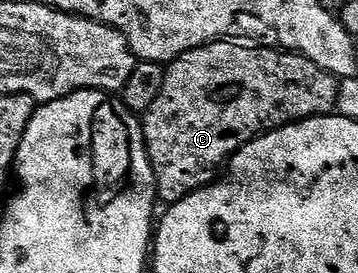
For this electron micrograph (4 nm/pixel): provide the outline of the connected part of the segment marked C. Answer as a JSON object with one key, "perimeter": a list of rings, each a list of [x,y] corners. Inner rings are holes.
{"perimeter":[[[224,39],[211,44],[204,44],[202,48],[196,48],[190,52],[184,52],[181,56],[177,56],[165,69],[163,91],[160,92],[159,98],[155,98],[155,102],[151,102],[149,109],[143,113],[145,144],[149,148],[149,157],[153,159],[153,173],[157,179],[158,201],[165,206],[177,204],[183,198],[191,195],[192,192],[198,192],[201,188],[207,187],[207,185],[218,179],[219,173],[232,160],[235,153],[245,144],[252,142],[256,136],[260,136],[262,132],[269,132],[272,128],[282,128],[285,124],[295,124],[299,120],[309,120],[313,116],[330,115],[337,107],[338,89],[338,77],[332,76],[331,73],[323,70],[318,64],[307,59],[307,57],[288,50],[250,46],[245,42],[230,42],[228,39]]]}

